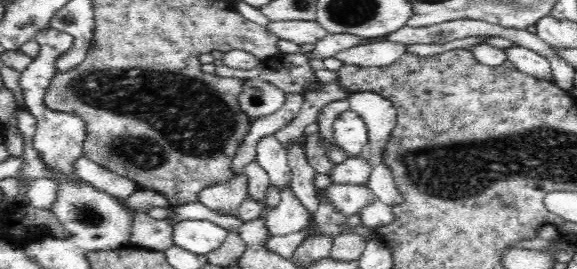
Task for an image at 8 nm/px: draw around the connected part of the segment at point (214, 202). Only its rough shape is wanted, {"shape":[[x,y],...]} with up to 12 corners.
{"shape":[[246,173],[202,188],[198,201],[234,215],[248,195]]}

